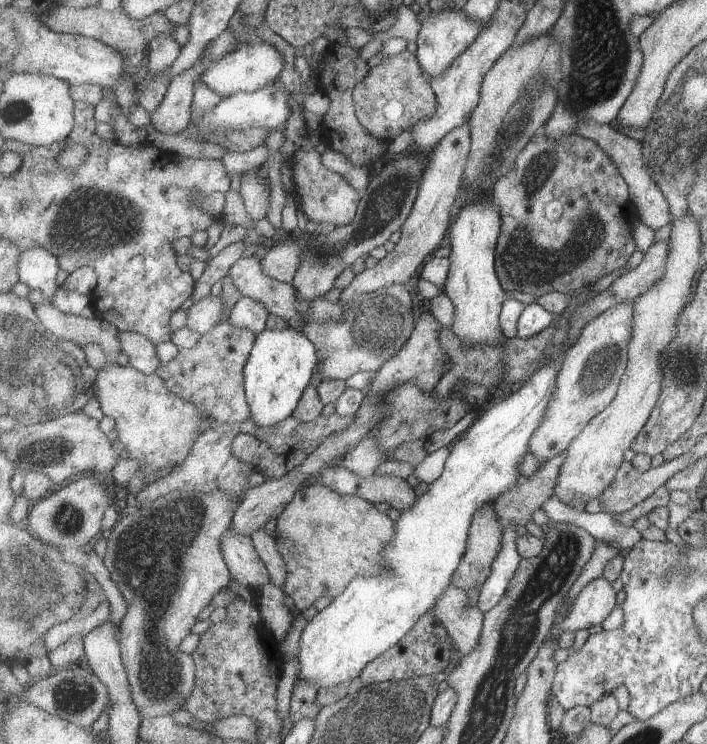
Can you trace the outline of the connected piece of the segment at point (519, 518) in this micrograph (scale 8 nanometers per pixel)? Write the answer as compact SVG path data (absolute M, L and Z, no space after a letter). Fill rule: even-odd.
M567 451L546 462L533 476L521 476L515 488L497 498L495 510L503 526L527 524L532 519L531 514L555 496Z

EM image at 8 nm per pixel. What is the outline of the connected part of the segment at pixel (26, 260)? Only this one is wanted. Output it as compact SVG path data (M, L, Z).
M44 248L23 251L19 258L20 282L33 290L40 290L44 299L55 296L57 274L61 269L58 258Z

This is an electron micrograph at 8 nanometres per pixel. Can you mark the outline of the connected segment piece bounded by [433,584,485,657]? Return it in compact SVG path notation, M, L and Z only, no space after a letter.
M451 584L437 600L434 615L449 630L457 652L464 657L479 646L485 613L469 604L468 592Z

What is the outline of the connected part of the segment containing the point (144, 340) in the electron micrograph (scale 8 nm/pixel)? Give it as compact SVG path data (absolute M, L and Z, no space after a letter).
M125 331L121 332L118 340L123 344L122 352L129 356L130 366L137 368L139 372L155 375L163 364L157 356L156 345L147 336Z

